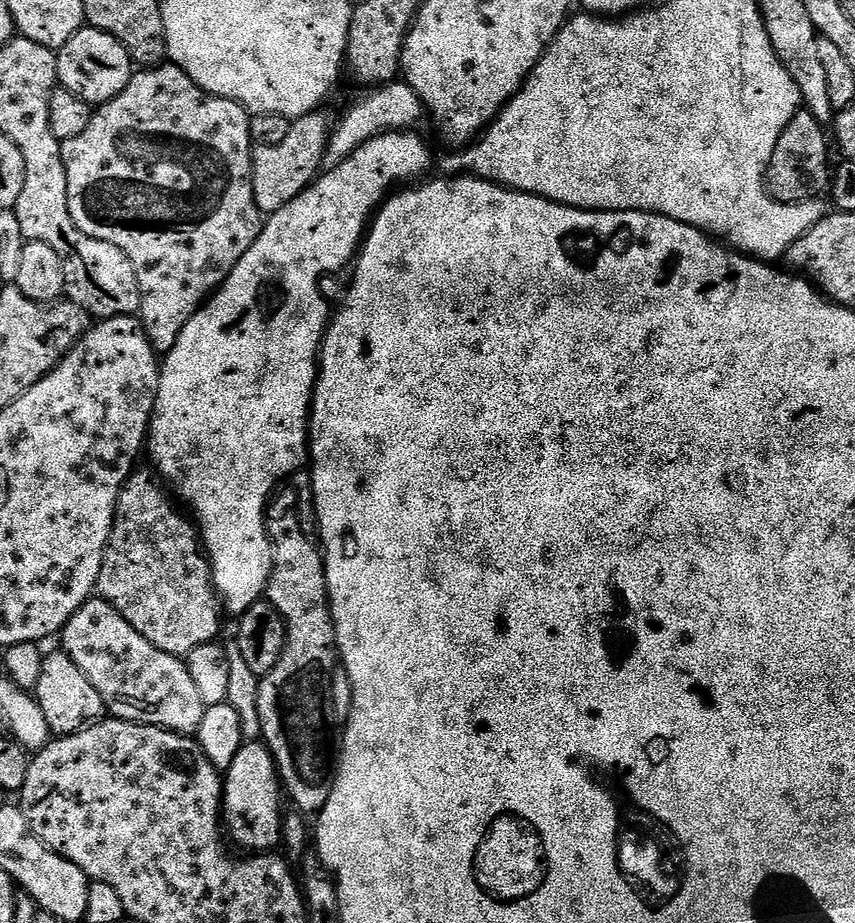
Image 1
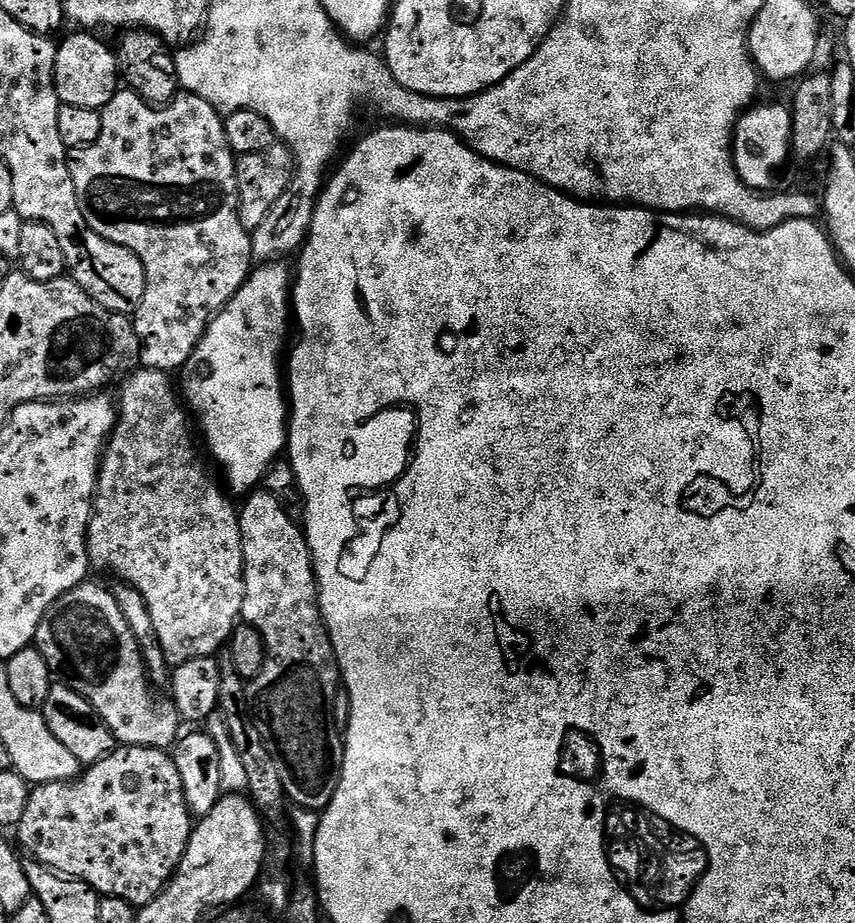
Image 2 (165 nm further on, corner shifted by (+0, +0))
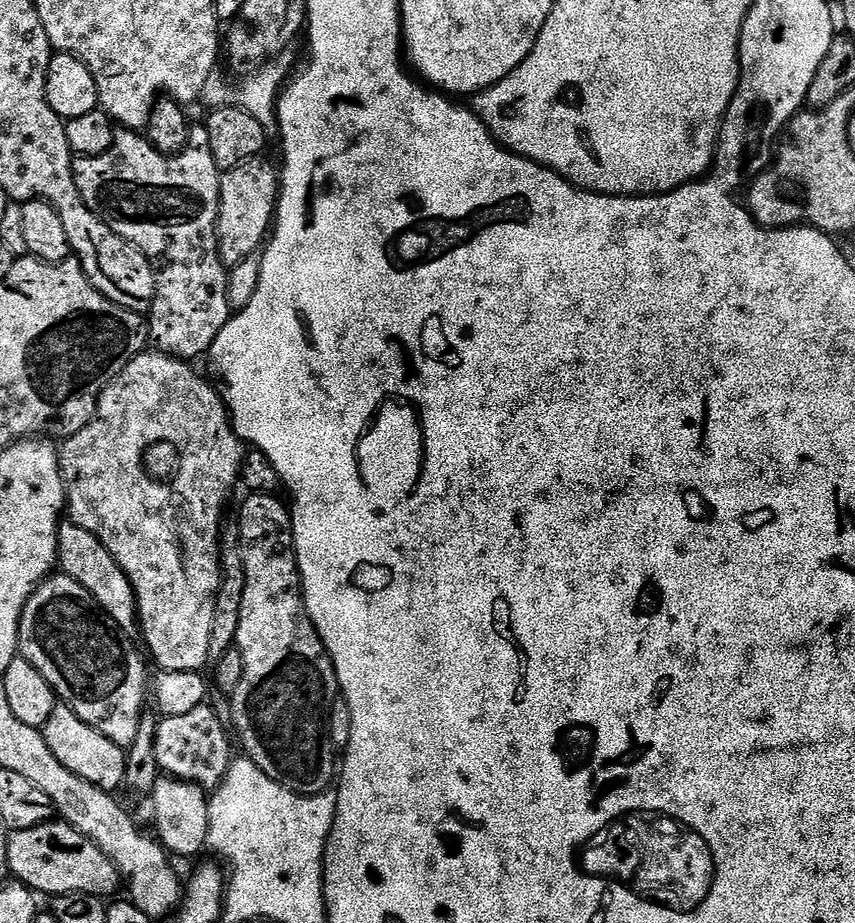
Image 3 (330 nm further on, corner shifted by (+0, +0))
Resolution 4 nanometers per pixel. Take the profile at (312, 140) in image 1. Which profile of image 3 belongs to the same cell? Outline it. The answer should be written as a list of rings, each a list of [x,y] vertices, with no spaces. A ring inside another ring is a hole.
[[[263,155],[255,156],[220,174],[220,209],[216,219],[216,249],[220,251],[220,260],[225,266],[237,264],[257,255],[274,223],[276,198],[280,195],[280,177],[277,165],[274,166],[264,159]]]

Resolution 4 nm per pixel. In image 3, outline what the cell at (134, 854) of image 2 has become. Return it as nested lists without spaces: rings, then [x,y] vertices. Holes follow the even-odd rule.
[[[53,818],[47,824],[39,824],[30,830],[18,830],[8,833],[8,870],[15,879],[21,880],[28,888],[37,894],[45,892],[48,898],[65,896],[71,892],[81,892],[87,896],[107,897],[107,892],[112,892],[121,883],[122,877],[112,865],[112,859],[90,838],[86,838],[74,826],[64,820]]]

